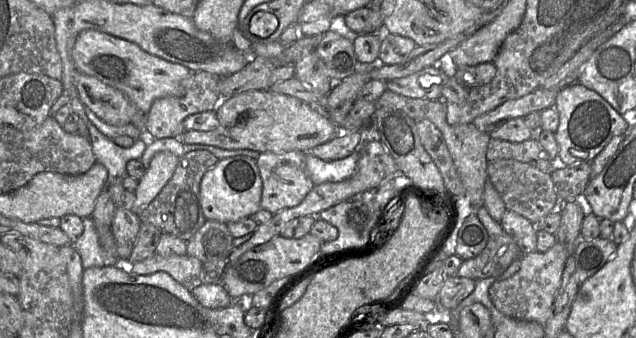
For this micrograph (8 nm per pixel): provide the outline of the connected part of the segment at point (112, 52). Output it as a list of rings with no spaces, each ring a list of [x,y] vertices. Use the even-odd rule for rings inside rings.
[[[85,30],[78,35],[73,48],[72,58],[79,73],[98,78],[105,84],[120,90],[135,104],[138,113],[133,118],[133,124],[140,129],[142,135],[145,134],[147,114],[153,102],[159,98],[182,95],[183,81],[193,73],[180,64],[166,61],[145,52],[131,41],[95,30]]]

